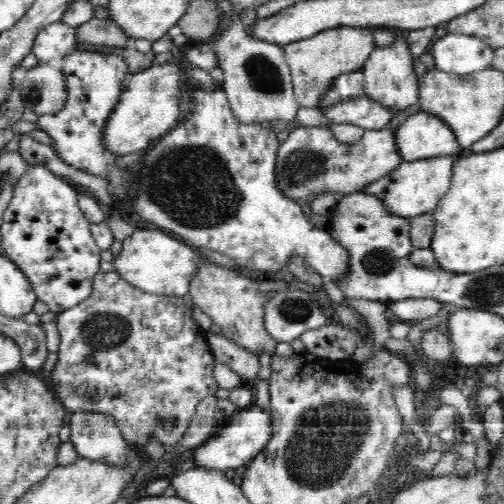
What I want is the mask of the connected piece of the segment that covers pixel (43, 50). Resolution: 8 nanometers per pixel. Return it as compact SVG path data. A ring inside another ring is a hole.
M63 20L49 24L38 32L31 47L36 61L47 63L66 57L76 46L76 29Z

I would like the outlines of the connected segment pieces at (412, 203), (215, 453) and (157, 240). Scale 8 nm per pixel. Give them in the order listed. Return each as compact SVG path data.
M444 155L429 159L402 162L393 172L362 188L362 194L375 196L388 215L408 219L431 213L448 193L453 176L453 165L458 155Z
M257 405L247 408L240 408L240 410L231 417L232 424L228 424L222 434L218 434L216 438L210 438L198 447L196 452L196 464L198 468L205 468L205 470L216 470L226 472L230 469L240 468L240 466L247 465L254 459L261 450L268 445L269 436L271 434L270 409L260 409Z
M135 230L132 236L123 241L120 254L113 260L113 268L130 281L136 288L144 292L152 292L183 297L189 292L190 279L195 275L199 264L198 254L190 249L185 242L178 242L172 234L158 230Z

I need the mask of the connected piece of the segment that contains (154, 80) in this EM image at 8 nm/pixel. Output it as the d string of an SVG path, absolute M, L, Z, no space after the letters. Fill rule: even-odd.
M184 64L150 65L142 72L130 77L128 88L120 96L118 106L112 112L108 124L104 126L104 143L114 153L128 153L148 149L154 142L150 138L160 138L175 127L180 118L178 88L186 80Z

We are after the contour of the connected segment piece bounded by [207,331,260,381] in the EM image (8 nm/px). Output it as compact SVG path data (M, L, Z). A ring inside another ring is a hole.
M208 331L207 341L216 361L226 364L226 366L238 373L244 381L257 380L258 374L260 374L258 356L240 346L236 346L236 343L232 343L230 339L224 338L222 333Z

